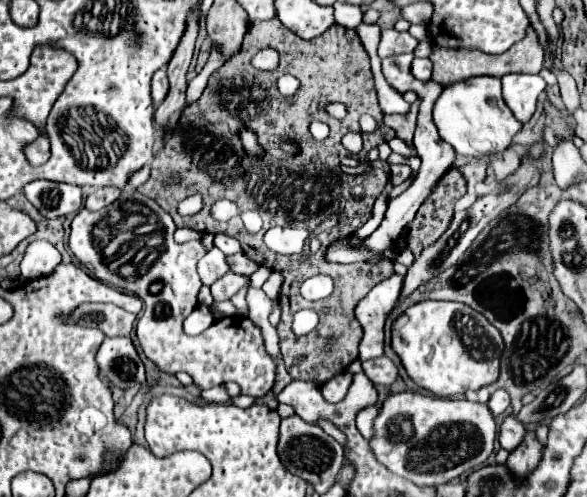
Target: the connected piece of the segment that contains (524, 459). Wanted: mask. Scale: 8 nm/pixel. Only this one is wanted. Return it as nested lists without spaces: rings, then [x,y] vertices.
[[[526,429],[526,435],[524,435],[522,443],[514,451],[510,451],[510,457],[508,457],[506,465],[516,475],[516,479],[522,481],[530,471],[534,471],[540,457],[542,457],[540,441],[536,439],[536,433],[532,429]]]

